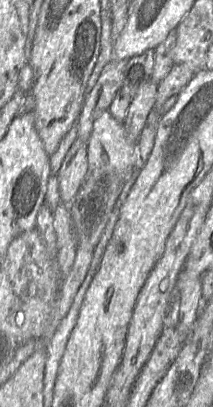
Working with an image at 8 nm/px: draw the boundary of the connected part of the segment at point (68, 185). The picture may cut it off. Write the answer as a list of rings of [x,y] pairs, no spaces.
[[[77,137],[56,173],[61,204],[68,208],[88,174],[87,143]]]

